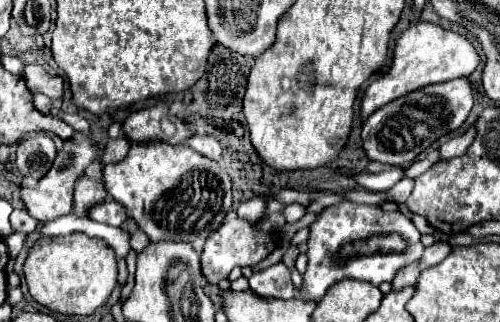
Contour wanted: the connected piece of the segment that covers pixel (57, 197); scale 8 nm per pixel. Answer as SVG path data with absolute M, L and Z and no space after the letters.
M75 131L75 135L71 139L63 141L63 149L57 153L57 157L55 157L51 169L47 171L47 175L41 177L35 187L23 187L21 189L21 199L27 205L27 211L39 221L53 221L57 217L71 213L75 183L77 183L77 179L81 179L85 175L85 169L93 161L97 161L99 157L101 157L101 149L93 141L93 137L85 135L81 131Z

